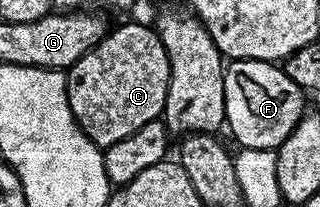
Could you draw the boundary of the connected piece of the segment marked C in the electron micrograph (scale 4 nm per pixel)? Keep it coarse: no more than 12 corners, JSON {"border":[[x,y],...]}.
{"border":[[126,23],[68,69],[68,105],[100,149],[165,112],[170,62]]}

